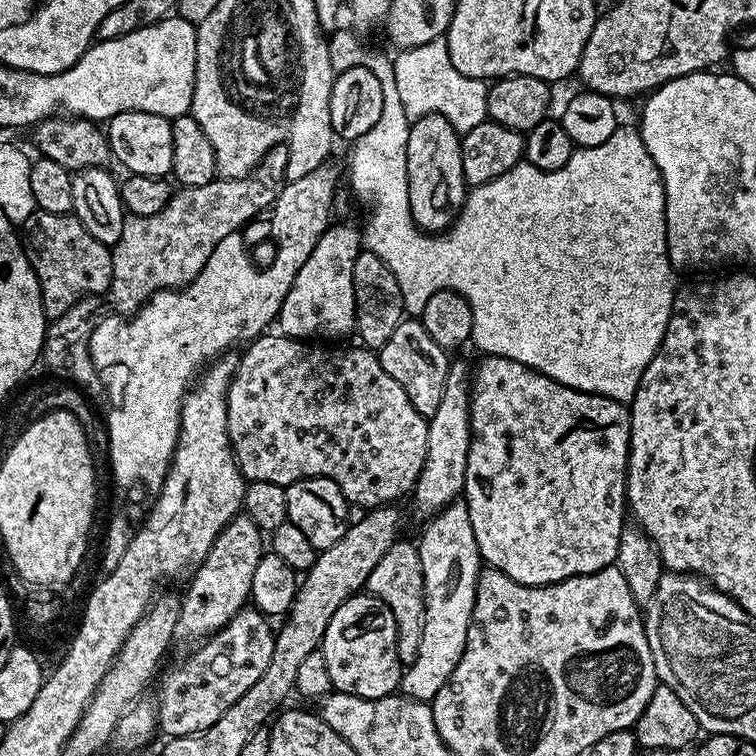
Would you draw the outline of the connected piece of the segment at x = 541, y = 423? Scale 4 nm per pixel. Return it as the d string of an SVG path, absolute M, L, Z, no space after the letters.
M484 356L481 364L472 372L472 441L470 458L466 466L463 503L470 510L470 526L474 526L474 538L478 542L480 559L487 567L497 568L502 574L514 578L519 584L557 584L571 576L585 576L609 567L618 554L618 542L626 527L626 485L628 482L628 447L630 446L631 411L621 401L589 392L579 392L570 386L562 386L541 372L535 372L522 362L514 362L501 356Z

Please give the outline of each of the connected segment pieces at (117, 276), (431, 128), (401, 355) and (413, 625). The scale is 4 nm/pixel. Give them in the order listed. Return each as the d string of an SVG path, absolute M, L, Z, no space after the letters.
M217 178L206 186L197 188L181 187L173 191L170 202L158 214L149 216L125 215L122 226L122 238L117 244L111 245L112 250L112 287L110 297L117 313L132 314L144 301L149 300L154 293L163 292L166 288L185 288L194 277L200 273L202 266L214 254L214 246L226 238L226 234L234 234L243 229L247 220L252 220L260 211L267 209L273 203L273 189L259 184L253 178L242 180L226 180Z
M438 113L411 121L410 138L404 143L404 165L410 190L410 210L416 225L429 234L452 227L466 199L466 181L462 174L462 136Z
M405 318L400 321L398 330L390 334L386 346L378 350L380 365L402 390L406 390L406 398L425 418L433 416L442 403L442 392L446 390L446 378L448 377L448 366L450 363L449 353L444 351L430 334L426 334L426 326L420 324L419 319Z
M405 538L397 539L396 543L382 554L378 566L370 570L370 578L366 585L367 591L377 600L390 606L396 623L398 634L398 658L401 665L407 666L414 662L420 645L420 635L424 625L424 583L422 582L422 562L420 549Z

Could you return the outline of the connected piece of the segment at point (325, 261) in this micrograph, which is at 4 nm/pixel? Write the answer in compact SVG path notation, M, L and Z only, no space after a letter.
M333 223L318 238L314 250L310 250L310 258L302 262L298 274L294 278L294 286L286 294L280 307L278 317L279 331L291 336L293 340L312 342L319 338L324 342L332 342L335 336L351 333L356 327L356 307L354 306L354 262L362 250L362 232L352 224Z

